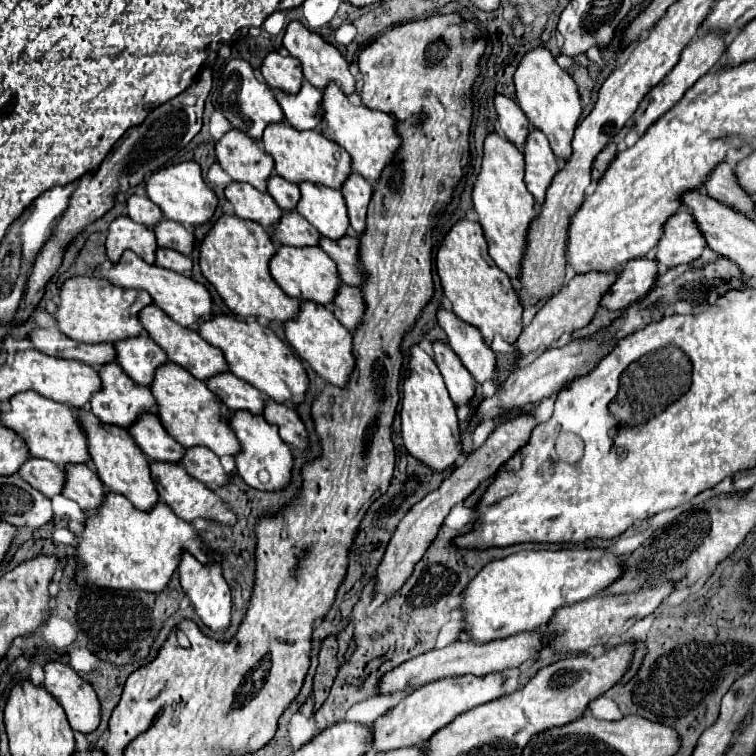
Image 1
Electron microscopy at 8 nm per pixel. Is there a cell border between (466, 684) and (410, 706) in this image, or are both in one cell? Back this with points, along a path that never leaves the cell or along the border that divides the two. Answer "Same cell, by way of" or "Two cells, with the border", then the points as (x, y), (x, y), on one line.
Same cell, by way of (467, 692)

